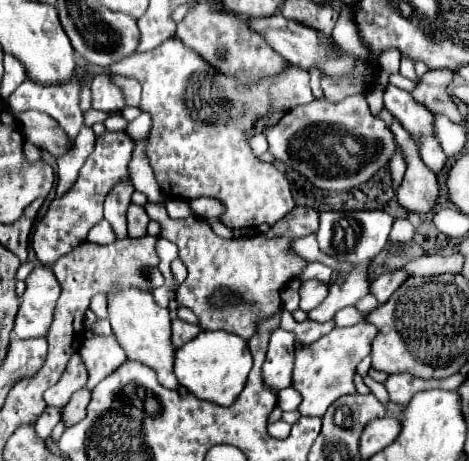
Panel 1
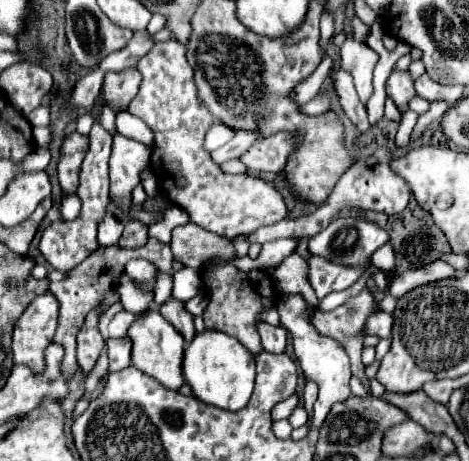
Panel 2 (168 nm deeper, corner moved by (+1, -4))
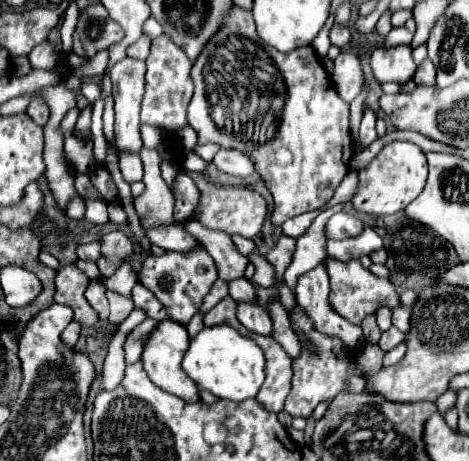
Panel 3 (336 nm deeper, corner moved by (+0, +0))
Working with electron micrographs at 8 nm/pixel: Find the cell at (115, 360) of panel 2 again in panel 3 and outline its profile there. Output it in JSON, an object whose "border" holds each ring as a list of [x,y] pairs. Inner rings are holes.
{"border":[[[142,321],[138,327],[134,327],[128,335],[126,335],[126,341],[124,341],[124,359],[126,364],[136,363],[140,359],[140,353],[142,353],[142,347],[144,347],[144,339],[150,335],[150,331],[156,327],[158,321]]]}

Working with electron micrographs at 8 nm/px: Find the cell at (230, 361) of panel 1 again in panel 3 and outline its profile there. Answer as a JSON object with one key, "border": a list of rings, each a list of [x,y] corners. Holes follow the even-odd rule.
{"border":[[[214,325],[204,327],[192,341],[184,355],[182,367],[186,375],[200,387],[216,395],[218,399],[228,401],[244,401],[258,395],[258,389],[264,383],[264,357],[258,345],[240,335],[230,325]]]}

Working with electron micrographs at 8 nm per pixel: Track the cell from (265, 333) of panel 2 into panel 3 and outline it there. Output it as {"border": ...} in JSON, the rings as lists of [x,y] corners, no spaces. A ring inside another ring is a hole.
{"border":[[[238,305],[238,319],[252,333],[264,337],[272,335],[272,319],[268,311],[262,309],[260,305]]]}

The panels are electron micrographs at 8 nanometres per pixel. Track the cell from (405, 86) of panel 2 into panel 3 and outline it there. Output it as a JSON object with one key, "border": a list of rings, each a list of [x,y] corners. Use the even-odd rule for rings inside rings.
{"border":[[[400,45],[394,49],[376,47],[370,55],[370,65],[374,71],[374,77],[380,83],[398,83],[404,85],[414,77],[416,63],[412,59],[412,49],[408,45]]]}

